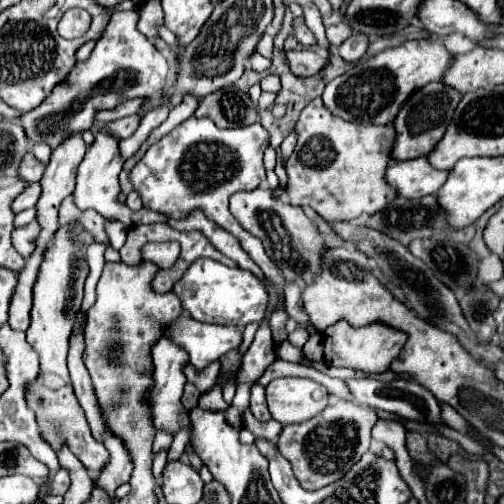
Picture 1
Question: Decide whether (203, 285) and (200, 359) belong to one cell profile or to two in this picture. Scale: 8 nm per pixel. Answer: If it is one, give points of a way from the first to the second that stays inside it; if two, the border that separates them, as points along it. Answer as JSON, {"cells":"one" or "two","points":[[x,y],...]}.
{"cells":"two","points":[[185,313],[194,318],[194,320],[211,324]]}

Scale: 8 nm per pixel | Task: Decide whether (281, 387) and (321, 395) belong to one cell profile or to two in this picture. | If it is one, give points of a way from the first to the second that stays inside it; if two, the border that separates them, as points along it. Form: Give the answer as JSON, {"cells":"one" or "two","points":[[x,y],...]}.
{"cells":"one","points":[[287,394],[314,386]]}

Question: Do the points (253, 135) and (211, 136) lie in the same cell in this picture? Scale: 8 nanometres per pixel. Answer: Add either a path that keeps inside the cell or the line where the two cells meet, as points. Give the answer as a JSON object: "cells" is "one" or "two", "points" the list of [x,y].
{"cells":"one","points":[[232,136]]}

